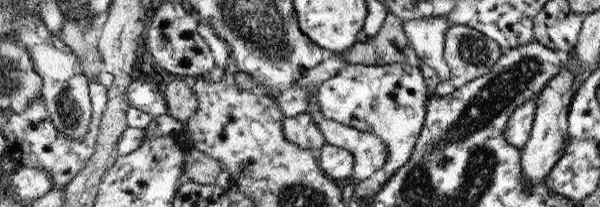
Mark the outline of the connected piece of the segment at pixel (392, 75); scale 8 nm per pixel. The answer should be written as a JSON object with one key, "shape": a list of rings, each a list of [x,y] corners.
{"shape":[[[390,63],[388,65],[346,65],[344,69],[335,73],[335,76],[322,82],[316,99],[320,113],[332,121],[342,125],[349,125],[368,133],[378,135],[384,145],[388,145],[388,158],[382,166],[386,175],[386,181],[394,177],[394,173],[410,159],[410,153],[420,137],[420,132],[426,117],[426,106],[428,106],[430,95],[425,85],[424,77],[420,67],[406,65],[406,63]]]}

